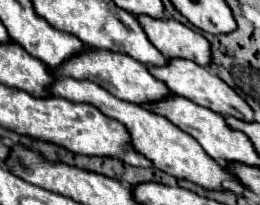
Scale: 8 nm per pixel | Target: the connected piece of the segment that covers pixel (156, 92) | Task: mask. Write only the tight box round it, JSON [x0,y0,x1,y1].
[52,49,172,105]

